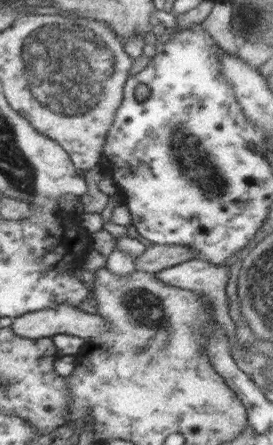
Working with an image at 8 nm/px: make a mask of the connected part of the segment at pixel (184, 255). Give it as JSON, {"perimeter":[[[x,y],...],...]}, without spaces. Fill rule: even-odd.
{"perimeter":[[[154,245],[146,248],[134,258],[135,269],[146,273],[157,273],[163,269],[192,260],[193,249],[187,245]]]}

